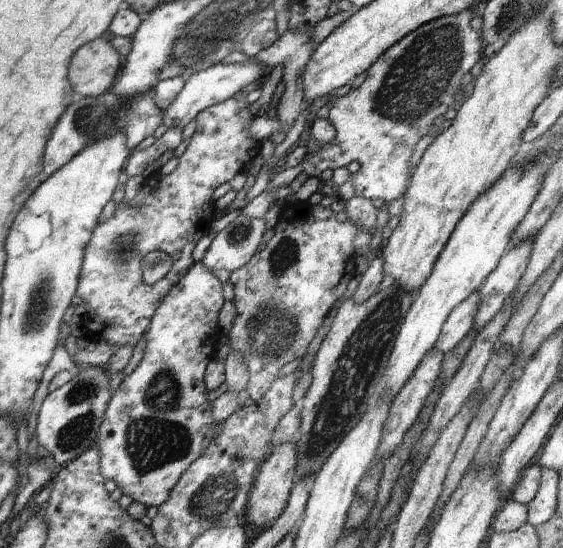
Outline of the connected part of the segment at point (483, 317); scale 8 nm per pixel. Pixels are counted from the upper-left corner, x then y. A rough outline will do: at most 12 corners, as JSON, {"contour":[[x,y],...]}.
{"contour":[[533,240],[509,248],[479,288],[477,332],[501,311],[529,263]]}

